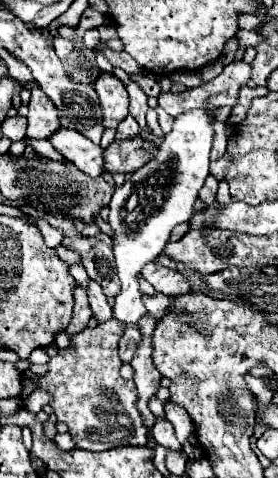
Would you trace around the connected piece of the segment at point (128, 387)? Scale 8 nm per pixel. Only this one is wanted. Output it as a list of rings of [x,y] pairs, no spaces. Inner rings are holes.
[[[112,321],[98,323],[96,327],[84,327],[80,333],[70,337],[72,345],[66,349],[58,349],[58,353],[50,359],[48,373],[40,377],[24,377],[20,397],[26,399],[32,391],[44,389],[50,395],[50,407],[54,409],[58,421],[68,425],[68,433],[72,435],[78,449],[86,451],[106,451],[120,445],[146,445],[148,443],[148,427],[144,425],[142,413],[136,409],[136,385],[134,381],[126,381],[120,377],[120,357],[118,357],[118,341],[124,333],[124,325]],[[116,415],[116,419],[126,419],[132,427],[130,431],[120,431],[106,427],[104,417]]]

